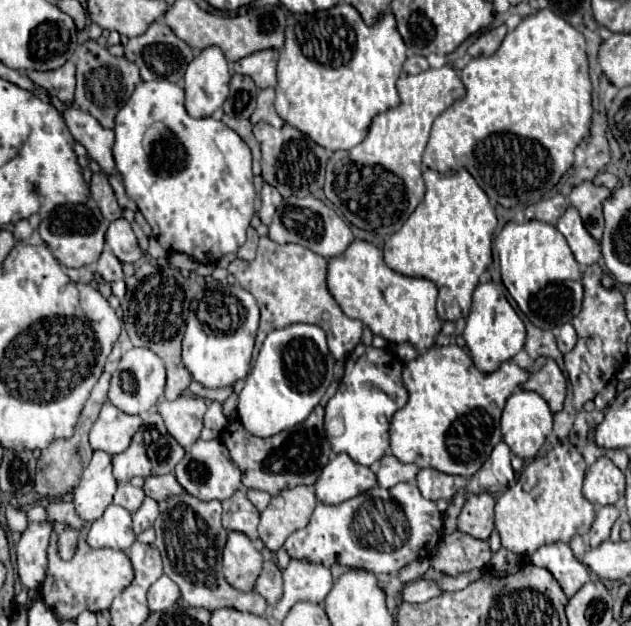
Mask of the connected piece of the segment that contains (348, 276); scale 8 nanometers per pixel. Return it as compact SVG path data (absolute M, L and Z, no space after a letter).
M354 239L342 255L328 259L326 283L344 315L362 321L374 335L390 343L412 343L418 351L426 351L434 345L442 327L436 317L436 285L428 279L406 277L392 271L376 245Z

